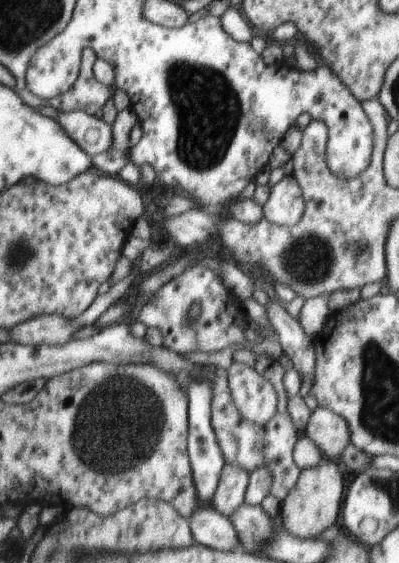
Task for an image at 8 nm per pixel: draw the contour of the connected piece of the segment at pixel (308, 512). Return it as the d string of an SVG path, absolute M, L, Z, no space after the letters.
M323 457L315 467L305 468L292 493L281 502L281 520L286 525L286 530L301 539L319 538L323 530L335 525L341 510L343 492L343 474L333 459Z

